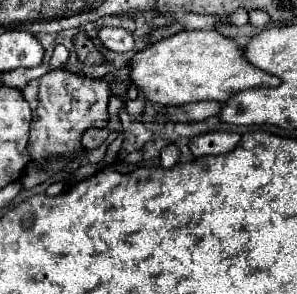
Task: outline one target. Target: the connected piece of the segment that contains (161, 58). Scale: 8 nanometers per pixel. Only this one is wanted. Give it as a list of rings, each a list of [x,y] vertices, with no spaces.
[[[178,31],[138,51],[130,61],[130,83],[148,101],[160,105],[186,105],[194,101],[226,101],[234,91],[248,87],[278,87],[280,79],[258,71],[240,55],[240,43],[216,31]]]

